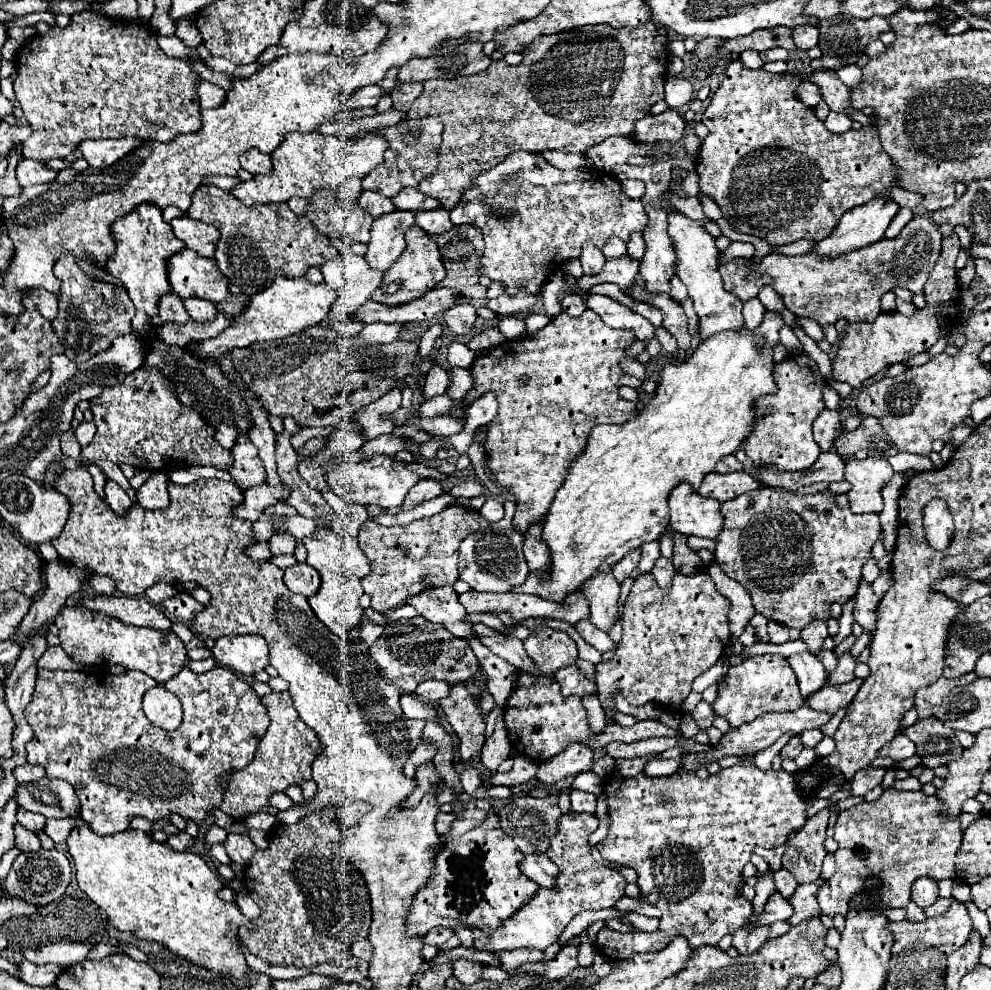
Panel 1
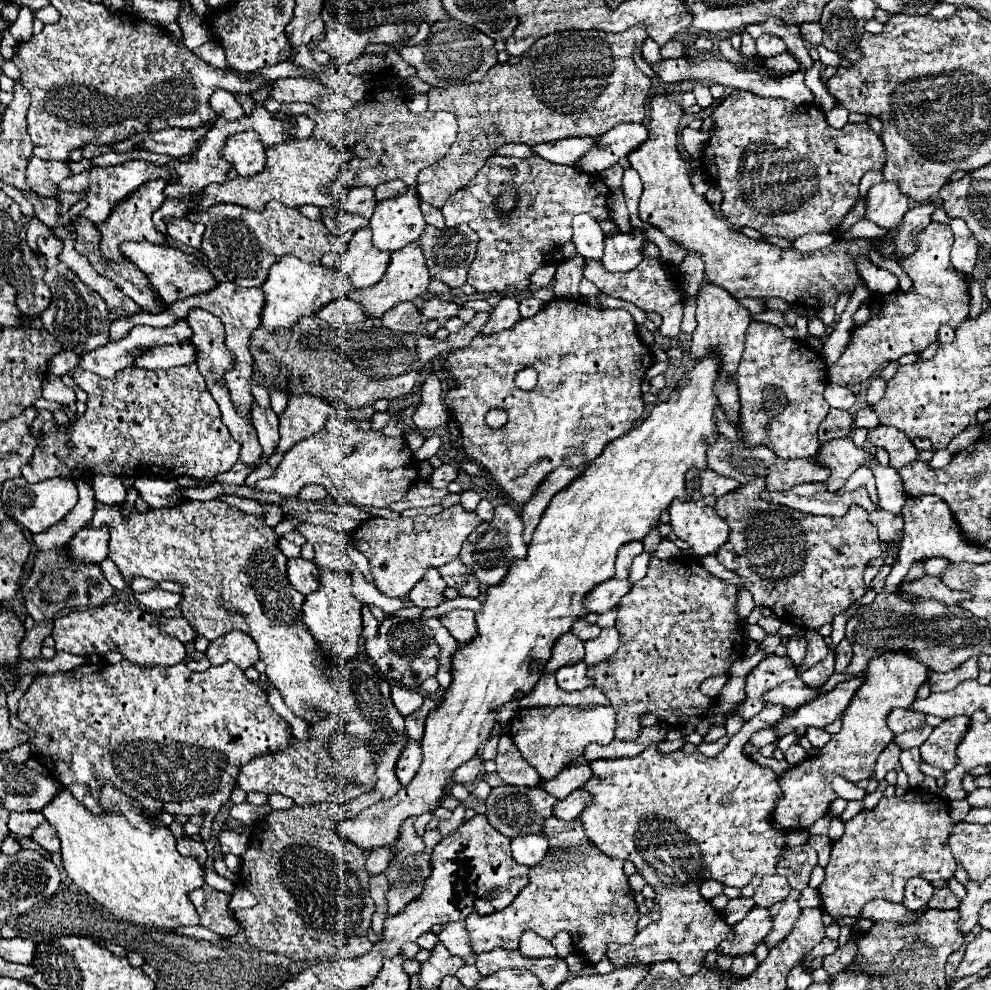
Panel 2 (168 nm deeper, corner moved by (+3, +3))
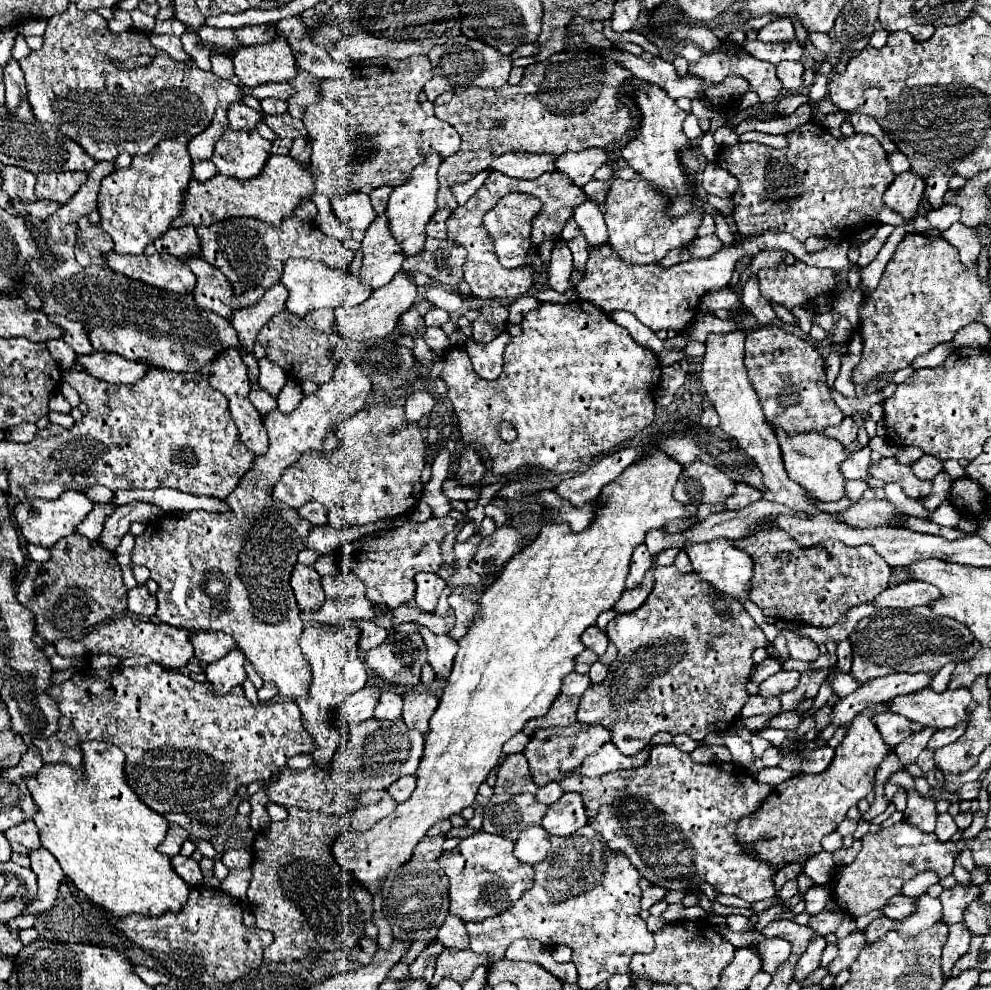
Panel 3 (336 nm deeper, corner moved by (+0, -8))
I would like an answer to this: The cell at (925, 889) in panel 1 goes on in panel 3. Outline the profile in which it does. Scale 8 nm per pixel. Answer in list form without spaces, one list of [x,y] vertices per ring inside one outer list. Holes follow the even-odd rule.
[[[896,895],[892,897],[886,907],[884,907],[884,915],[890,917],[890,919],[896,919],[896,921],[902,921],[906,917],[910,917],[918,907],[918,899],[914,897],[906,897],[906,895]]]

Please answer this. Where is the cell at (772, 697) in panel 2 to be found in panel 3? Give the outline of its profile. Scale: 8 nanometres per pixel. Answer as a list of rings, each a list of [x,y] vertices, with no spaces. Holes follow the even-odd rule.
[[[752,695],[748,703],[742,709],[742,717],[752,717],[752,715],[778,715],[780,713],[780,699],[764,699],[760,695]]]

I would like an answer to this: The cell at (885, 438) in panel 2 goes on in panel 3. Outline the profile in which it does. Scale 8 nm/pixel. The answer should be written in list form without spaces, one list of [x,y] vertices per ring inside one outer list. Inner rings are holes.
[[[922,455],[910,467],[918,479],[934,479],[934,475],[942,471],[942,461],[932,455]]]

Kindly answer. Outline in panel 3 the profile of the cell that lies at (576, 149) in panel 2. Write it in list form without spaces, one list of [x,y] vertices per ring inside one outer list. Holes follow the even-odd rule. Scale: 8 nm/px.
[[[504,153],[494,159],[490,169],[500,171],[508,177],[518,179],[536,179],[546,171],[556,171],[556,157],[552,155],[532,155],[532,153]]]

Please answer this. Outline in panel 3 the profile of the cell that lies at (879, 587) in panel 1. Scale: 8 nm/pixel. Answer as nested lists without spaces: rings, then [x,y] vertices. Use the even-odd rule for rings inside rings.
[[[940,471],[940,475],[936,475],[936,479],[932,479],[932,483],[934,483],[932,493],[928,495],[928,499],[922,501],[926,511],[936,511],[936,507],[948,499],[952,477],[946,471]]]

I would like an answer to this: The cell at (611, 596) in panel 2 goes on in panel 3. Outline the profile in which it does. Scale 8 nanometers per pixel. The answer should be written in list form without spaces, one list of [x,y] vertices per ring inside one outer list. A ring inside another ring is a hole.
[[[648,571],[648,573],[644,575],[642,583],[640,583],[636,589],[626,589],[626,591],[620,595],[620,599],[616,601],[616,605],[614,605],[612,609],[614,609],[616,613],[630,613],[630,611],[638,609],[638,607],[646,601],[648,593],[652,591],[652,583],[654,583],[654,575],[652,575],[652,571]]]

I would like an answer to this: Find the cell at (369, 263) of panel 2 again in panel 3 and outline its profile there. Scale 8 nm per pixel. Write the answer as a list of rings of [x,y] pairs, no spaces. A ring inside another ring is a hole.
[[[378,215],[372,221],[362,241],[364,257],[358,279],[374,289],[388,285],[392,277],[402,269],[404,261],[404,255],[392,239],[392,233],[388,231],[388,223],[384,217],[386,215]]]

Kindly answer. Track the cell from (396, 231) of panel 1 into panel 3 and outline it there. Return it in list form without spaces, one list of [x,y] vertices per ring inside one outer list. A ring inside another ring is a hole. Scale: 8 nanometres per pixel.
[[[428,153],[426,161],[422,165],[418,165],[412,171],[412,177],[406,185],[396,187],[388,199],[388,207],[386,207],[386,217],[388,217],[388,229],[392,233],[392,237],[396,239],[396,243],[402,247],[404,255],[418,255],[424,249],[426,243],[426,223],[430,221],[430,217],[436,213],[436,191],[438,191],[438,179],[436,179],[436,171],[438,165],[442,163],[442,157],[438,153]]]

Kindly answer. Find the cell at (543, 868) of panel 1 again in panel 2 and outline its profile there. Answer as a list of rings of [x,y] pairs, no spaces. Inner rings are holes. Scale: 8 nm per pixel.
[[[523,834],[511,840],[511,852],[517,864],[535,866],[547,852],[547,838],[543,834]]]

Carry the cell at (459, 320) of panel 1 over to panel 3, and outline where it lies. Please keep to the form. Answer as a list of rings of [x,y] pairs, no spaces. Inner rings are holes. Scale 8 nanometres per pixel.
[[[432,309],[432,311],[428,311],[428,313],[424,315],[424,321],[426,321],[428,327],[430,327],[430,325],[442,327],[444,323],[448,323],[448,319],[450,319],[450,315],[448,315],[444,309]]]

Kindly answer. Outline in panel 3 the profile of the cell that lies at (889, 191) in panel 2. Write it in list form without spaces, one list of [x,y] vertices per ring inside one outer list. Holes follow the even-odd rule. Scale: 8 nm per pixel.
[[[906,171],[898,175],[890,187],[884,191],[884,205],[888,205],[892,211],[900,213],[904,217],[904,229],[906,233],[916,233],[914,229],[914,217],[918,213],[920,201],[924,193],[924,181],[922,177],[914,175],[912,171]]]

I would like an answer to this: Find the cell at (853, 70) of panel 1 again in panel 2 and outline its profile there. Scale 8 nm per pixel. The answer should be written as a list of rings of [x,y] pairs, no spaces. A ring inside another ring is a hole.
[[[817,46],[817,52],[819,52],[819,60],[823,66],[839,66],[841,64],[841,58],[835,52],[831,52],[823,46]]]

